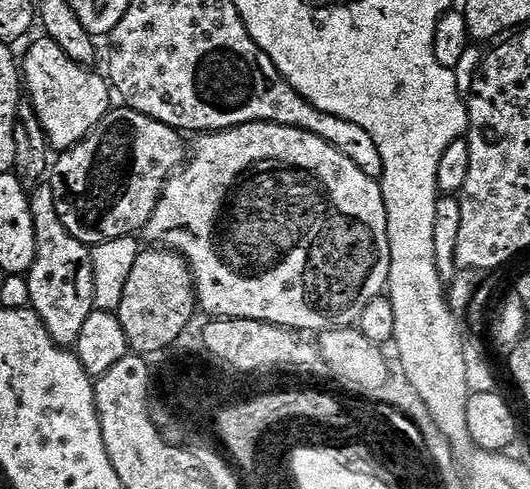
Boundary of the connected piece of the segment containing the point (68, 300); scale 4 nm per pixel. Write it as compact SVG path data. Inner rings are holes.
M43 183L36 190L31 197L36 257L27 272L30 306L45 323L51 338L61 346L71 347L81 335L85 319L96 312L92 250L68 234L57 211L54 188Z

